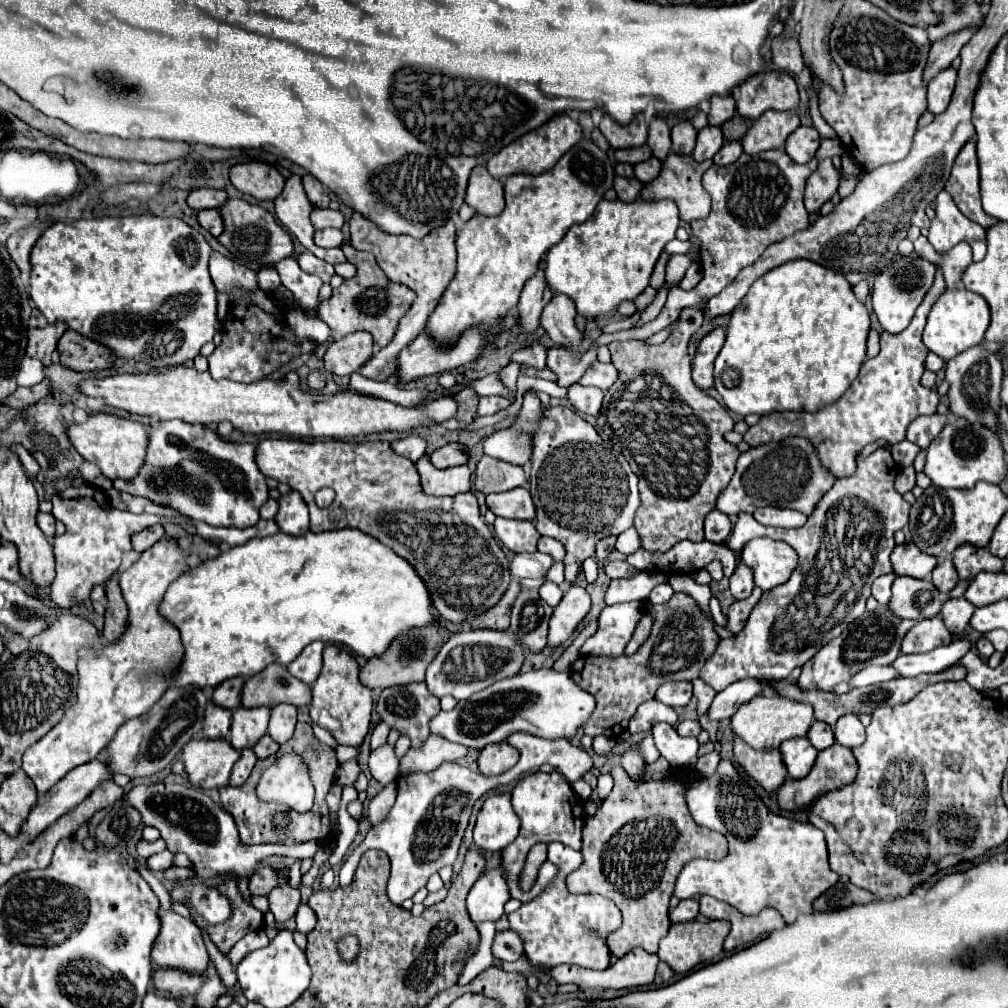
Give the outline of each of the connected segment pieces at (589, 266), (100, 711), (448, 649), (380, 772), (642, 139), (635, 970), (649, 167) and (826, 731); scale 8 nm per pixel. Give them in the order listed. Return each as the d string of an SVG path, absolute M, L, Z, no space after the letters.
M602 200L590 220L578 226L572 226L564 234L564 238L548 250L546 268L544 268L546 282L550 284L552 292L566 294L570 300L574 300L576 312L588 320L614 312L624 300L634 300L648 286L652 268L664 244L674 240L678 226L680 226L678 208L670 200L660 200L660 202L636 200L630 204L622 200L616 200L616 202Z
M162 538L158 544L144 550L140 560L120 574L122 596L130 610L130 628L118 644L106 644L100 654L82 648L76 706L66 712L58 726L24 752L22 770L32 778L38 794L48 792L72 768L94 760L126 720L146 714L170 688L170 678L176 676L184 652L178 628L174 628L158 608L166 588L178 580L178 576L192 570L188 566L188 556L190 554L178 540Z
M468 630L452 634L426 670L428 692L436 698L454 696L458 702L488 688L490 684L516 674L522 666L522 646L508 632L498 630Z
M384 744L382 748L378 748L376 752L370 754L370 760L368 760L368 766L370 766L370 772L372 776L382 784L382 786L388 786L390 782L396 780L398 776L398 758L394 754L394 746L390 744Z
M604 114L598 128L606 136L612 148L638 148L646 144L646 138L648 138L648 126L644 122L644 114L638 114L626 126L616 124L608 114Z
M634 948L630 950L626 956L618 958L612 966L608 966L608 970L586 970L586 968L574 968L574 966L554 966L554 968L536 968L548 976L552 976L558 984L576 984L582 990L586 988L634 988L634 986L646 986L654 982L654 974L656 974L656 966L658 966L658 956L650 954L642 948Z
M650 158L650 160L646 160L646 162L636 164L636 166L634 166L634 174L636 174L636 178L638 178L640 182L648 184L648 182L652 182L652 180L658 178L660 168L662 168L662 162L660 162L658 158Z
M812 722L806 738L812 742L812 746L816 750L826 750L828 746L832 746L836 740L834 740L834 732L832 732L832 726L826 724L826 722Z

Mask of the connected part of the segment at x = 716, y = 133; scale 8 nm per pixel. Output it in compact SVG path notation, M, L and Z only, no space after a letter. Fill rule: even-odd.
M706 126L698 132L698 142L696 148L692 152L692 156L702 162L708 158L714 158L714 154L724 146L724 138L722 138L722 130L716 126Z

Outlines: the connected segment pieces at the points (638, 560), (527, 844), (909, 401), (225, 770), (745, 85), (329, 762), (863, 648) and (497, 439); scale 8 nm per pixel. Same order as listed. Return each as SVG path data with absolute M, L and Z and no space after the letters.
M682 540L664 554L652 554L652 552L640 548L638 552L630 554L626 560L630 566L634 566L638 570L658 572L658 574L666 574L666 576L696 572L712 560L722 562L726 576L732 576L732 572L736 568L734 552L730 548L726 548L724 544L714 544L708 540L702 540L702 542Z
M534 772L534 774L526 776L512 790L512 808L520 818L520 834L506 850L502 850L500 864L502 864L502 870L506 872L510 896L518 898L520 902L530 902L530 900L538 898L544 892L544 888L550 886L550 882L540 882L540 878L538 878L530 892L522 892L518 888L518 876L520 876L520 870L522 870L524 860L528 856L528 850L538 842L544 842L544 844L562 842L562 844L566 844L574 850L580 850L582 828L584 828L584 822L586 822L586 810L584 810L582 798L576 796L572 786L566 782L566 778L560 772L550 772L550 774Z
M936 264L936 276L930 292L924 296L918 312L914 314L910 326L900 334L882 332L880 336L880 354L868 358L854 384L830 406L820 408L818 412L776 412L770 416L762 416L758 424L750 426L744 434L744 442L748 446L760 446L772 440L784 440L790 436L800 436L812 442L818 452L822 468L830 470L836 478L852 476L856 470L858 452L876 440L886 440L890 446L898 444L906 436L906 428L912 420L922 414L934 414L938 406L938 394L932 388L924 388L920 378L924 374L924 360L928 356L928 348L922 342L922 330L926 324L926 316L940 294L946 290L944 274L940 264Z
M190 740L182 750L188 782L200 790L228 786L232 766L240 758L226 740Z
M760 72L740 84L738 114L756 120L766 110L796 110L800 104L796 82L786 72Z
M302 722L296 724L294 736L286 744L280 746L278 756L286 752L298 752L298 756L302 756L304 764L308 766L312 784L332 784L334 782L334 770L338 768L336 752L330 746L314 738L310 724L302 724Z
M888 610L880 612L866 612L862 618L850 624L846 632L842 632L838 638L834 638L826 648L818 650L818 656L802 666L802 674L798 678L798 686L802 690L824 690L832 692L836 684L850 680L854 674L858 674L866 664L874 666L888 666L896 660L900 654L900 642L906 636L906 632L914 626L910 620L900 620L892 616Z
M526 392L522 398L522 410L514 418L514 422L508 428L490 432L482 444L484 454L506 460L510 464L528 466L530 454L534 448L534 432L538 430L538 424L542 422L544 408L536 392Z

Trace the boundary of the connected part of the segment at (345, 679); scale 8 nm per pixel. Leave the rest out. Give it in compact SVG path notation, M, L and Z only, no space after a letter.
M326 646L324 648L324 666L318 680L312 686L312 702L310 702L310 718L312 722L320 720L320 714L326 712L332 718L340 720L340 728L328 728L338 744L342 746L360 746L368 734L370 726L370 712L374 708L370 688L366 688L358 680L358 662L354 656L340 648L340 646Z

